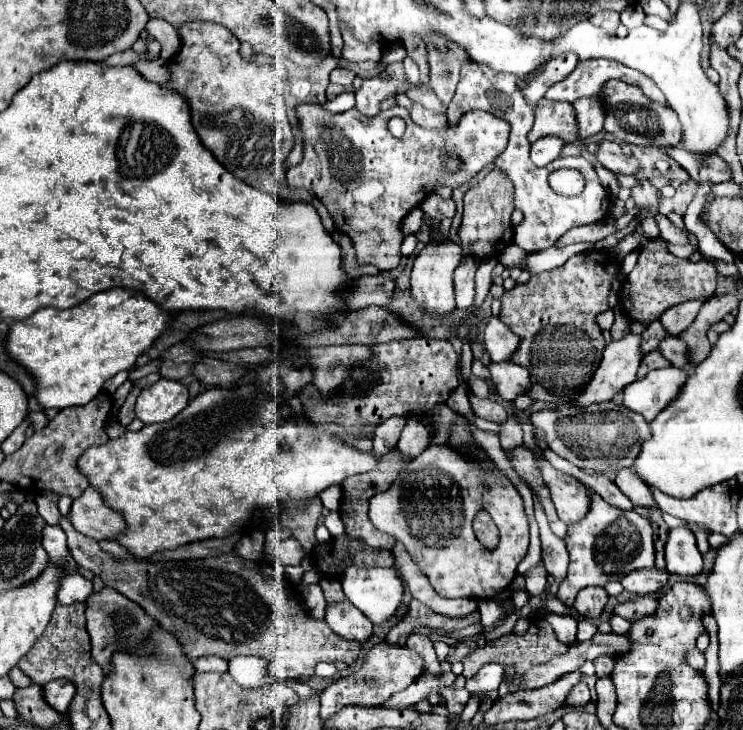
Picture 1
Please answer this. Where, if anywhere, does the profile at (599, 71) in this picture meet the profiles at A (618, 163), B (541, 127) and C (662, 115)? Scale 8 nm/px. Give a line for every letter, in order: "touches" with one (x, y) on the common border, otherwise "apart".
A: apart
B: touches (558, 100)
C: touches (637, 86)

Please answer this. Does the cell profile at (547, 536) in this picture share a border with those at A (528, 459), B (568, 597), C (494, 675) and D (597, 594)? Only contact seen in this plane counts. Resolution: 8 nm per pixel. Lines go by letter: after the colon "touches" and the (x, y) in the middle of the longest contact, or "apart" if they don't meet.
A: touches (541, 505)
B: touches (567, 565)
C: apart
D: apart

